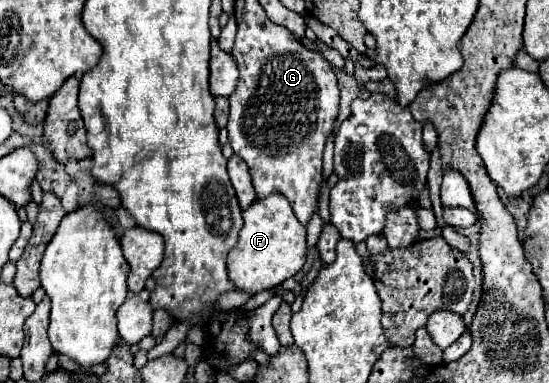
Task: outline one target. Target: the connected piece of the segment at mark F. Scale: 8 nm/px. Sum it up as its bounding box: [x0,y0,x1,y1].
[227,194,305,294]

